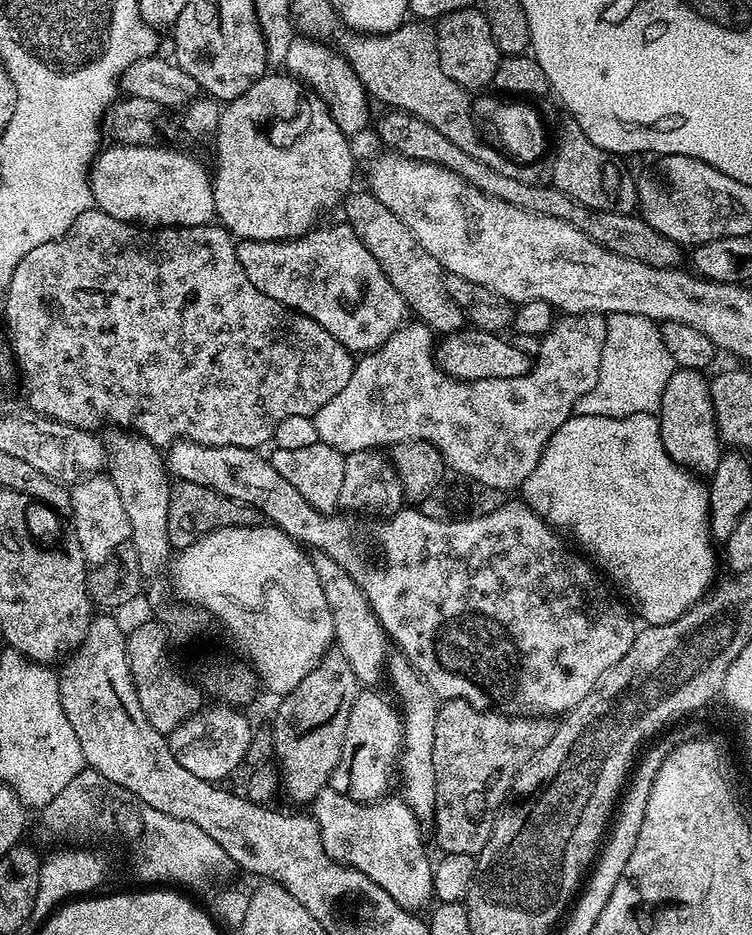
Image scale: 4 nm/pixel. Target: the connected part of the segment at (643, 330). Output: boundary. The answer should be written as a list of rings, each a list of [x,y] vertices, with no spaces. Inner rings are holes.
[[[613,312],[607,317],[607,322],[608,333],[606,334],[606,342],[604,343],[604,349],[602,350],[602,362],[600,363],[600,369],[598,370],[598,382],[587,394],[585,394],[585,396],[576,400],[576,406],[574,409],[575,415],[629,416],[630,414],[642,414],[643,412],[655,413],[657,409],[661,407],[660,399],[666,390],[666,382],[670,382],[670,378],[672,377],[674,371],[674,361],[672,355],[670,354],[670,350],[666,350],[666,342],[662,342],[657,321],[647,320],[645,316],[635,316],[634,314],[618,314],[617,312]]]

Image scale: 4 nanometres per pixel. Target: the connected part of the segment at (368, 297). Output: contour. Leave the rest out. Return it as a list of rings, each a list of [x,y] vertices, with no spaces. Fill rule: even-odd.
[[[347,222],[332,224],[329,228],[317,227],[311,232],[305,232],[294,240],[240,240],[235,245],[236,257],[240,259],[246,278],[270,298],[279,304],[308,316],[322,326],[346,349],[353,354],[373,352],[386,338],[403,328],[409,308],[404,303],[402,294],[398,294],[391,282],[386,278],[380,264],[370,250],[354,234]]]

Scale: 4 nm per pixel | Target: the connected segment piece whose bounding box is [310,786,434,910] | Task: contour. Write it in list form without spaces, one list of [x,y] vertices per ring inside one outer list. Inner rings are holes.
[[[329,786],[310,802],[310,815],[318,822],[322,846],[331,860],[366,874],[370,882],[382,886],[382,890],[403,908],[420,910],[434,896],[434,864],[431,859],[428,861],[428,852],[424,849],[424,836],[420,833],[422,821],[408,809],[403,799],[392,799],[363,804],[338,794]]]

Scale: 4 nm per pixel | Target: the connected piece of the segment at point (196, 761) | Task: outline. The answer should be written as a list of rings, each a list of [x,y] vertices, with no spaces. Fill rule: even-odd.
[[[232,706],[219,707],[201,707],[168,736],[170,750],[181,766],[190,770],[190,774],[213,782],[223,781],[220,780],[223,776],[230,775],[236,767],[244,764],[244,755],[254,739],[252,724],[240,713],[243,711]]]

